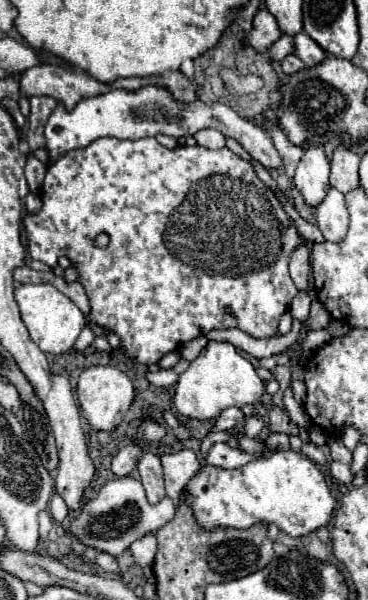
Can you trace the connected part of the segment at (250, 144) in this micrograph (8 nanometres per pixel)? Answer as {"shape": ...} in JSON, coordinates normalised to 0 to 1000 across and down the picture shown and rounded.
{"shape":[[[380,147],[380,153],[337,153],[337,150],[299,150],[288,157],[217,167],[196,187],[179,187],[168,173],[147,180],[136,190],[120,227],[125,227],[125,247],[136,253],[136,270],[163,263],[174,253],[228,247],[250,233],[277,227],[310,227],[326,233],[375,233],[397,227],[424,223],[457,223],[473,230],[489,227],[522,227],[533,217],[549,213],[587,213],[609,227],[641,230],[663,250],[701,267],[717,280],[766,280],[766,263],[755,260],[734,227],[707,210],[674,203],[668,197],[647,193],[625,177],[582,170],[582,177],[560,177],[554,170],[522,170],[522,173],[489,173],[473,170],[457,153],[440,147]]]}

